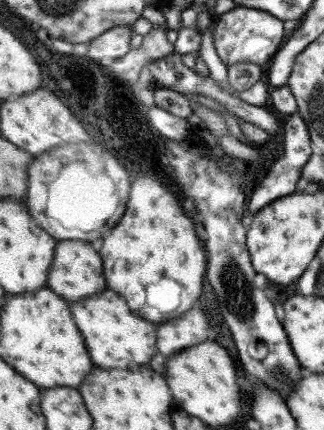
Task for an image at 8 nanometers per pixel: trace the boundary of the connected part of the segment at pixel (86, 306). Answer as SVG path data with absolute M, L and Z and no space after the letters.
M108 288L105 292L81 300L73 306L73 316L77 316L77 326L85 332L87 348L93 356L93 362L101 368L129 368L141 370L145 364L160 353L157 346L158 324L139 318L127 306L127 298Z

